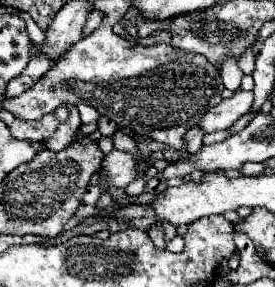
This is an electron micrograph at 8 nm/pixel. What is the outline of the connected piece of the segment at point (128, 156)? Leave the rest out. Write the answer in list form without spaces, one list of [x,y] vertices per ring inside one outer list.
[[[140,147],[136,153],[130,151],[112,151],[102,161],[102,171],[110,175],[112,187],[126,187],[138,177],[138,159],[144,159]]]

